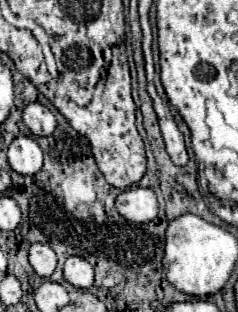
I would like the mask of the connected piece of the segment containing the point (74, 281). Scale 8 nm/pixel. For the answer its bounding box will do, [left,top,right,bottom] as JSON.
[64,256,94,290]

